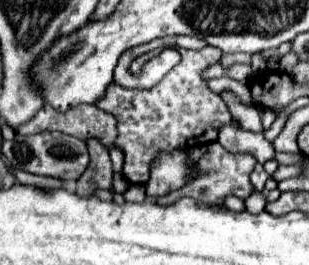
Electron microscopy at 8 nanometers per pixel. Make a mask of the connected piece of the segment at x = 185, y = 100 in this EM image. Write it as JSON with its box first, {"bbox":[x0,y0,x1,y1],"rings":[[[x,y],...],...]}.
{"bbox":[96,46,232,184],"rings":[[[214,46],[202,50],[180,50],[182,60],[172,68],[166,78],[150,90],[126,90],[118,84],[112,84],[102,100],[96,102],[98,108],[112,112],[118,118],[118,138],[116,146],[124,150],[124,176],[132,184],[146,184],[150,178],[152,162],[158,154],[186,150],[190,146],[208,144],[218,138],[222,124],[230,124],[232,116],[216,92],[210,90],[208,80],[202,72],[222,56]]]}

